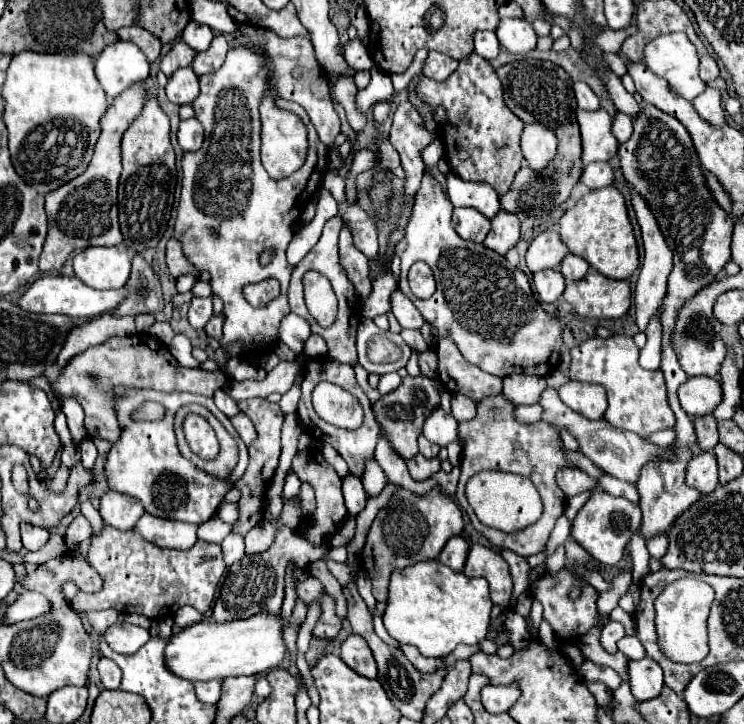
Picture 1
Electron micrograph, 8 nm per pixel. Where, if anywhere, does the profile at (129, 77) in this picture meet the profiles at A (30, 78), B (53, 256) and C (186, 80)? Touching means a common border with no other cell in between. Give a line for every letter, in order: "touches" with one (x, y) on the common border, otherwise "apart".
A: touches (97, 78)
B: touches (129, 87)
C: apart

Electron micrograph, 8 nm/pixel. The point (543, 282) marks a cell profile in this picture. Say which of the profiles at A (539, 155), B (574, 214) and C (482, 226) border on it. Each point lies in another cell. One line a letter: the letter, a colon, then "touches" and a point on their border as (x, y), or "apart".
A: apart
B: apart
C: apart

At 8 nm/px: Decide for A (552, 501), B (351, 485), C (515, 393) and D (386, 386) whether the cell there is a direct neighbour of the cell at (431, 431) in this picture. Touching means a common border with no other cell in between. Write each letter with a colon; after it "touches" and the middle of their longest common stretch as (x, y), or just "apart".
A: touches (457, 432)
B: apart
C: apart
D: apart

